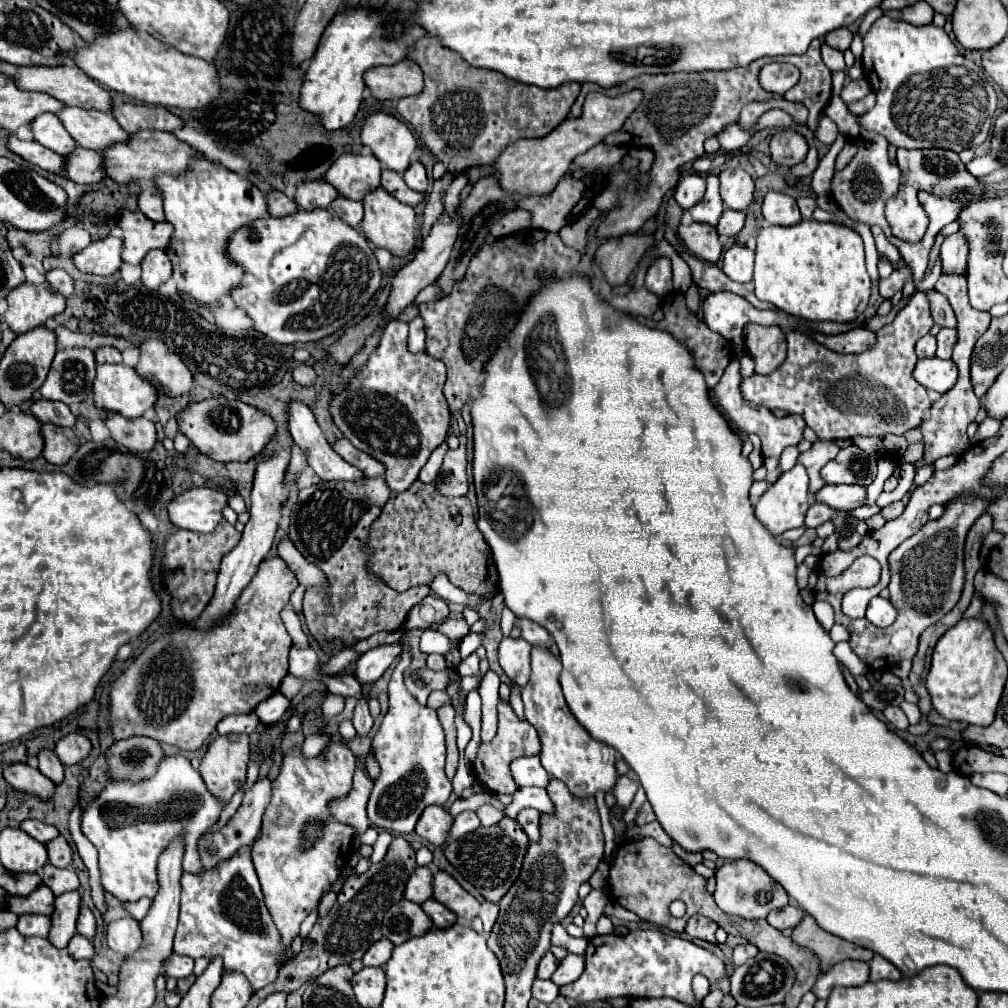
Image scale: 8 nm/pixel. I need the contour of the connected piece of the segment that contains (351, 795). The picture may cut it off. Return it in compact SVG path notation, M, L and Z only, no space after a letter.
M356 768L354 788L346 796L342 796L330 804L332 818L352 826L356 840L370 828L366 808L368 808L368 796L372 792L372 784L374 782L368 778L368 774L362 772L360 768Z

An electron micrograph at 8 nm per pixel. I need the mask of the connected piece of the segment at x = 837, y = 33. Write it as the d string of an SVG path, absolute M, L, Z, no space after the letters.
M838 28L838 30L832 30L826 34L826 44L844 52L850 48L852 38L854 38L854 34L848 28Z

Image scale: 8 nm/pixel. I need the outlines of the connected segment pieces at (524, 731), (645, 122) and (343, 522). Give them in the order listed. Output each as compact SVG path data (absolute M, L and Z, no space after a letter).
M500 700L500 704L498 704L498 732L496 732L494 740L490 742L490 746L480 746L478 758L476 758L476 762L484 764L484 772L486 772L486 778L490 782L488 790L502 792L502 794L514 794L518 790L518 786L514 784L514 780L510 776L510 768L508 768L510 762L520 758L520 756L532 756L538 752L540 752L540 740L538 740L536 728L530 722L520 720L516 716L516 712L512 710L510 702Z
M760 58L744 68L732 70L708 70L708 72L676 72L676 74L644 74L612 90L644 90L644 102L636 108L624 130L636 136L636 144L654 150L656 160L650 170L650 184L646 190L636 194L622 192L620 206L610 210L606 218L596 228L596 238L616 238L624 234L634 234L642 224L654 216L660 208L664 194L678 182L678 166L692 162L702 154L704 140L716 136L728 124L738 122L742 108L750 102L766 102L770 94L758 84L758 70L772 62L770 58Z
M368 478L364 482L318 482L310 488L304 488L298 492L296 502L292 502L292 514L290 514L290 540L294 546L302 552L302 556L316 564L326 578L330 580L330 590L324 594L322 590L306 590L304 594L304 620L312 636L320 642L322 650L330 654L330 650L324 646L324 640L340 638L346 646L352 646L360 638L368 638L374 632L382 630L400 630L406 622L406 614L414 604L420 604L428 594L428 586L416 586L404 592L398 592L390 588L388 584L380 582L376 574L368 570L368 558L372 552L368 550L368 536L372 522L380 516L382 506L390 498L390 488L384 478Z

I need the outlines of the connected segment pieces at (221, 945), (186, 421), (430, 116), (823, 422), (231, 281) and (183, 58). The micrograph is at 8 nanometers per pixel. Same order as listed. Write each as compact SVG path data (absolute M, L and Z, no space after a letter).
M242 846L234 856L220 860L214 868L206 870L204 874L182 874L182 900L180 900L180 920L178 920L178 930L174 936L174 952L190 956L190 958L214 958L222 956L224 958L224 970L240 970L252 984L254 992L272 982L280 970L278 958L286 956L286 960L292 958L290 946L284 948L280 944L280 934L264 906L262 900L262 890L258 884L258 876L252 864L252 848Z
M208 398L186 406L178 416L178 424L180 432L190 438L200 454L216 462L248 462L250 458L258 456L276 434L276 422L270 414L250 404L226 398Z
M426 36L410 50L408 58L420 64L424 72L424 90L416 96L402 98L396 104L396 110L400 116L410 122L418 138L424 142L424 146L430 148L430 152L444 162L446 170L458 174L462 170L468 170L472 166L480 164L492 164L502 150L520 140L520 138L538 138L546 136L550 130L554 130L564 118L570 116L570 106L580 94L578 82L568 82L558 88L540 88L532 84L522 84L516 80L506 78L502 72L486 70L486 68L474 68L470 66L458 52L448 50L440 44L440 38Z
M914 292L910 302L896 314L894 322L884 326L876 332L878 342L868 352L862 354L838 354L834 350L828 350L820 342L816 342L812 336L802 332L788 332L788 362L780 366L780 370L774 370L768 376L752 374L750 378L744 378L740 384L740 392L744 400L752 404L762 404L770 410L782 408L792 414L800 414L806 420L806 426L810 426L818 440L842 440L842 438L854 438L854 436L884 436L888 432L892 434L904 434L916 426L920 426L924 412L930 408L930 398L924 386L920 386L912 370L916 366L916 354L914 346L916 342L926 336L932 328L932 316L928 310L928 300L924 292Z
M204 158L196 160L192 172L184 176L160 174L156 186L164 196L166 222L174 226L172 246L166 254L174 266L172 280L176 280L178 292L206 306L220 304L244 278L244 268L228 256L230 236L258 218L270 218L264 194L250 180Z
M134 30L104 34L92 44L84 44L76 52L76 64L96 82L108 90L122 92L136 102L154 104L164 108L180 110L202 110L208 108L222 94L220 76L216 66L202 58L192 58L164 46L156 38L142 40Z

